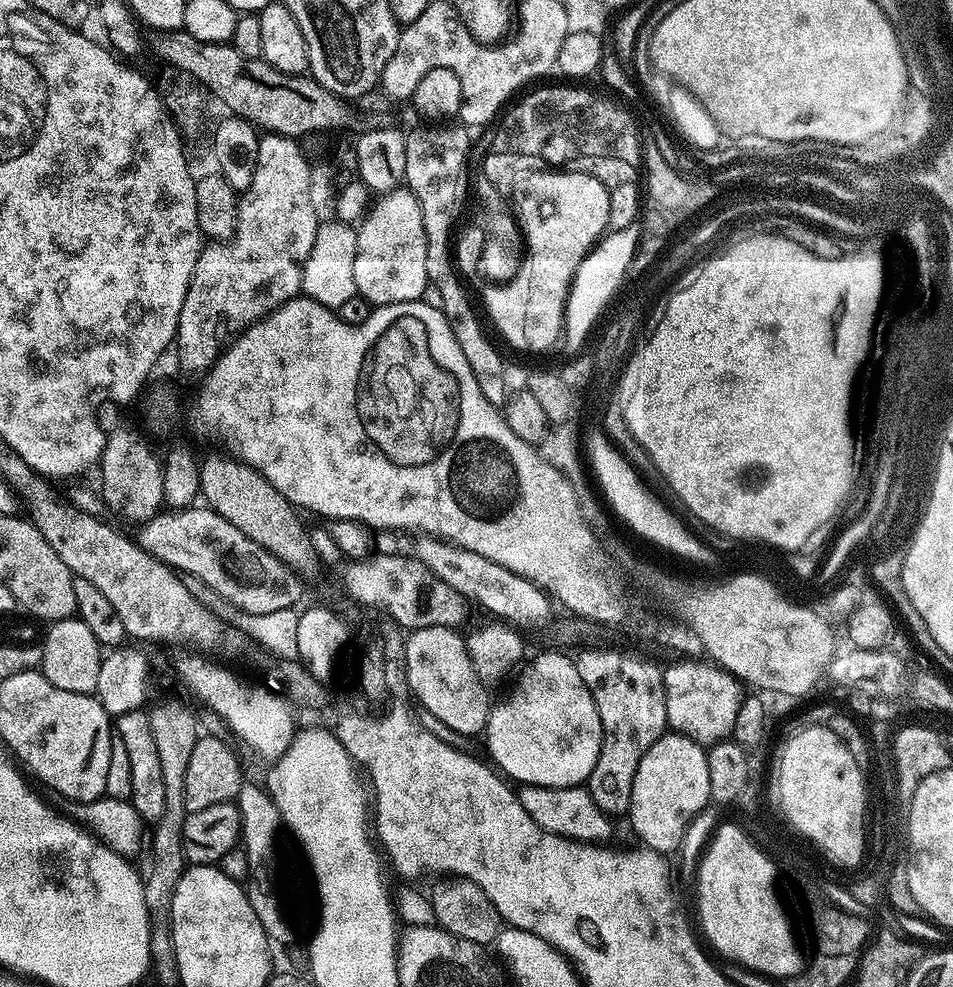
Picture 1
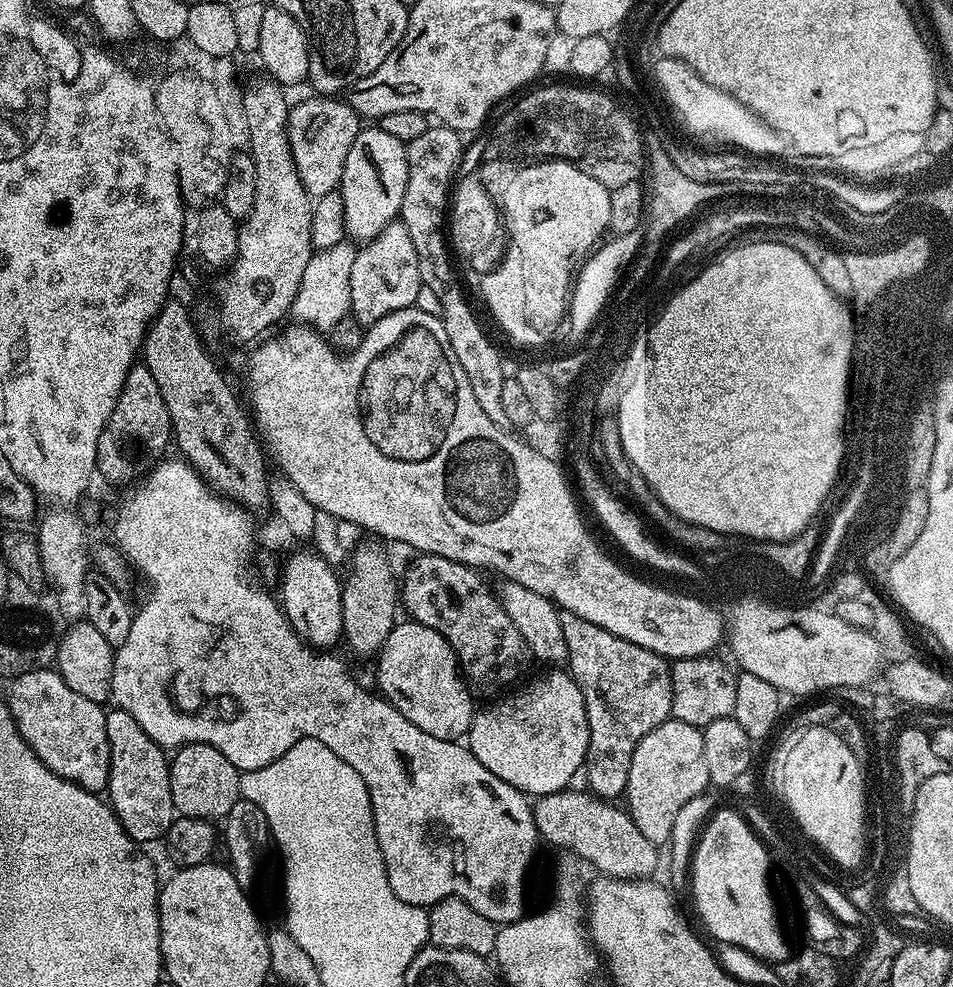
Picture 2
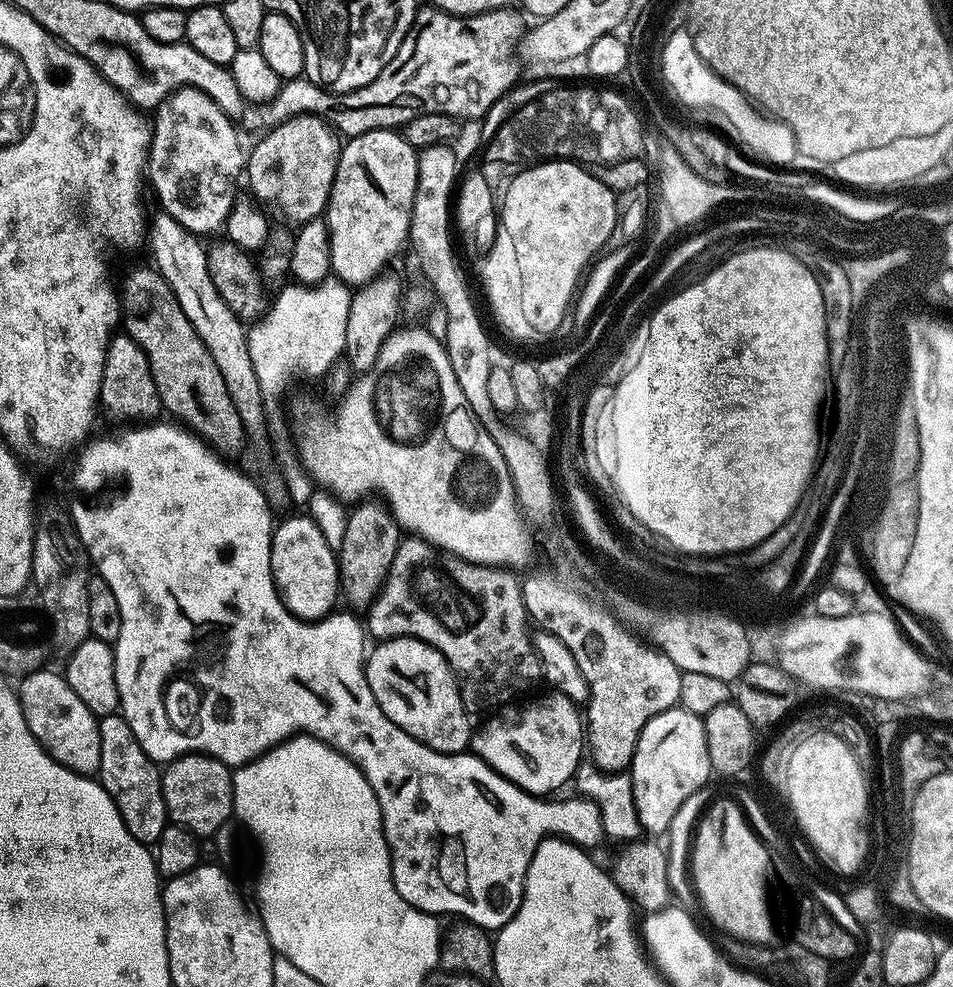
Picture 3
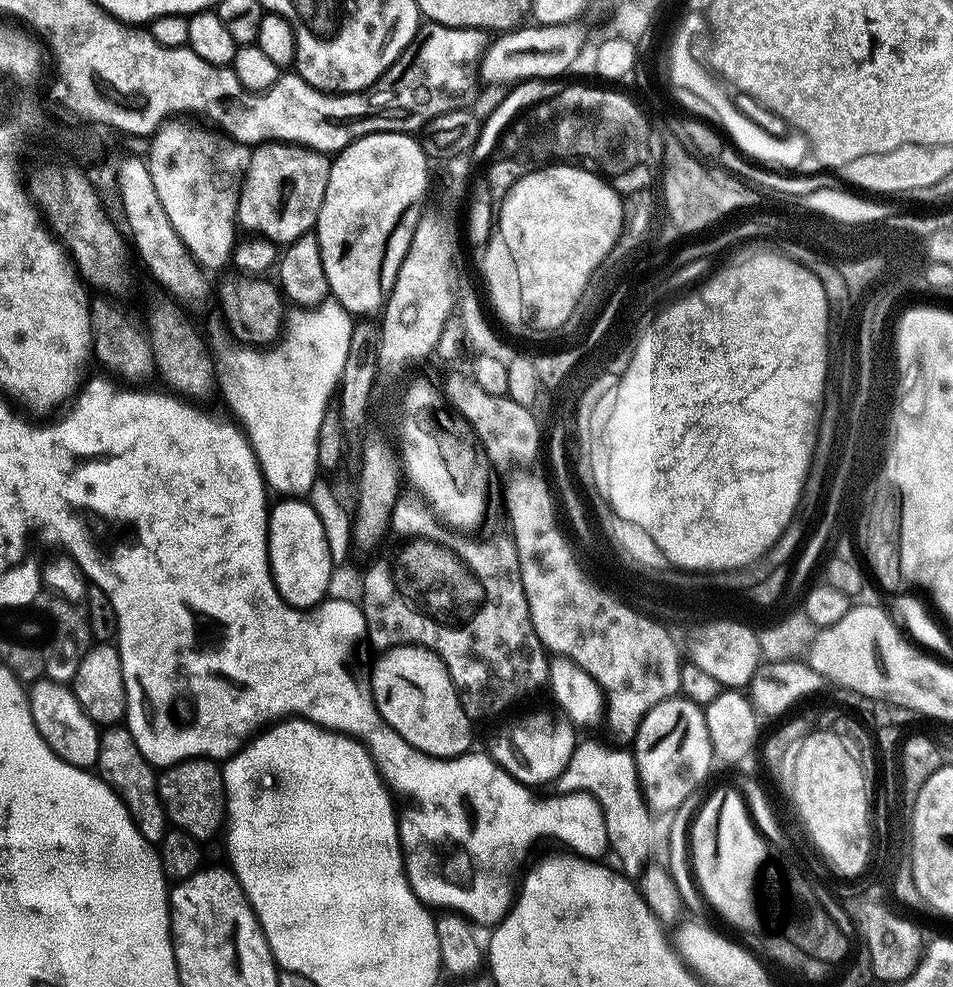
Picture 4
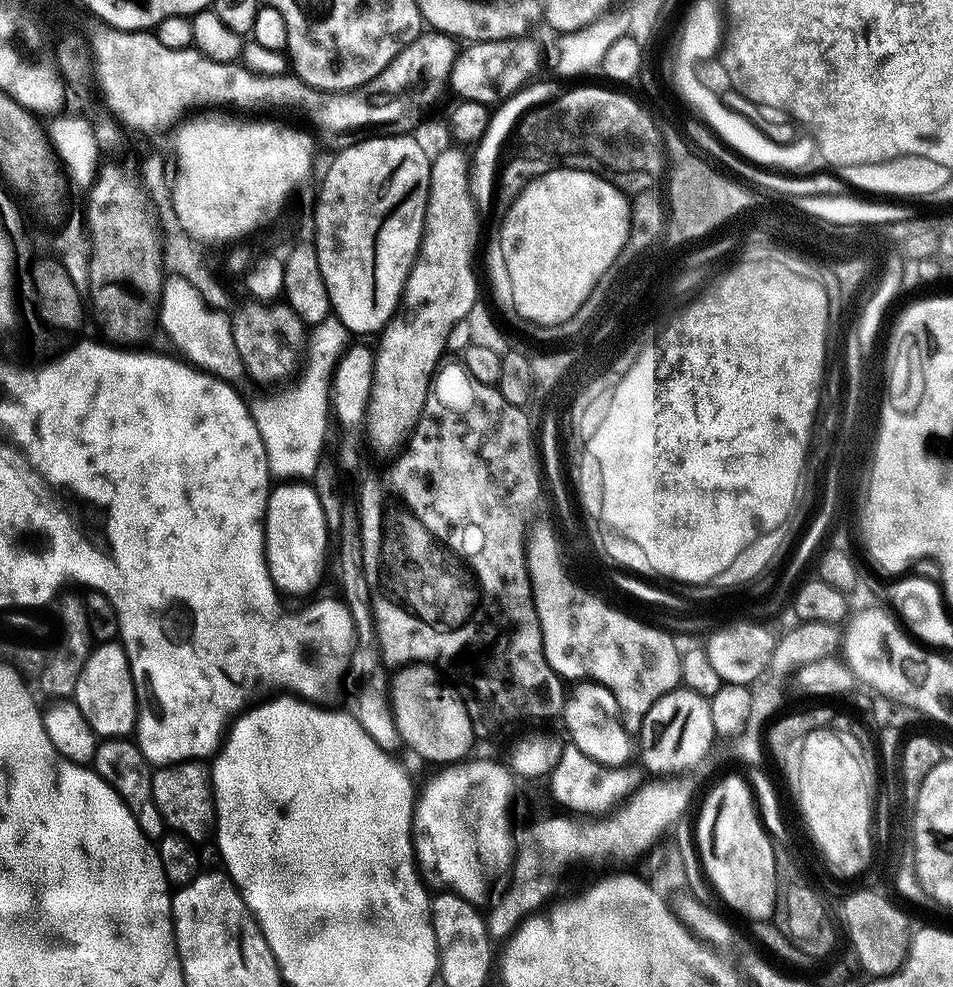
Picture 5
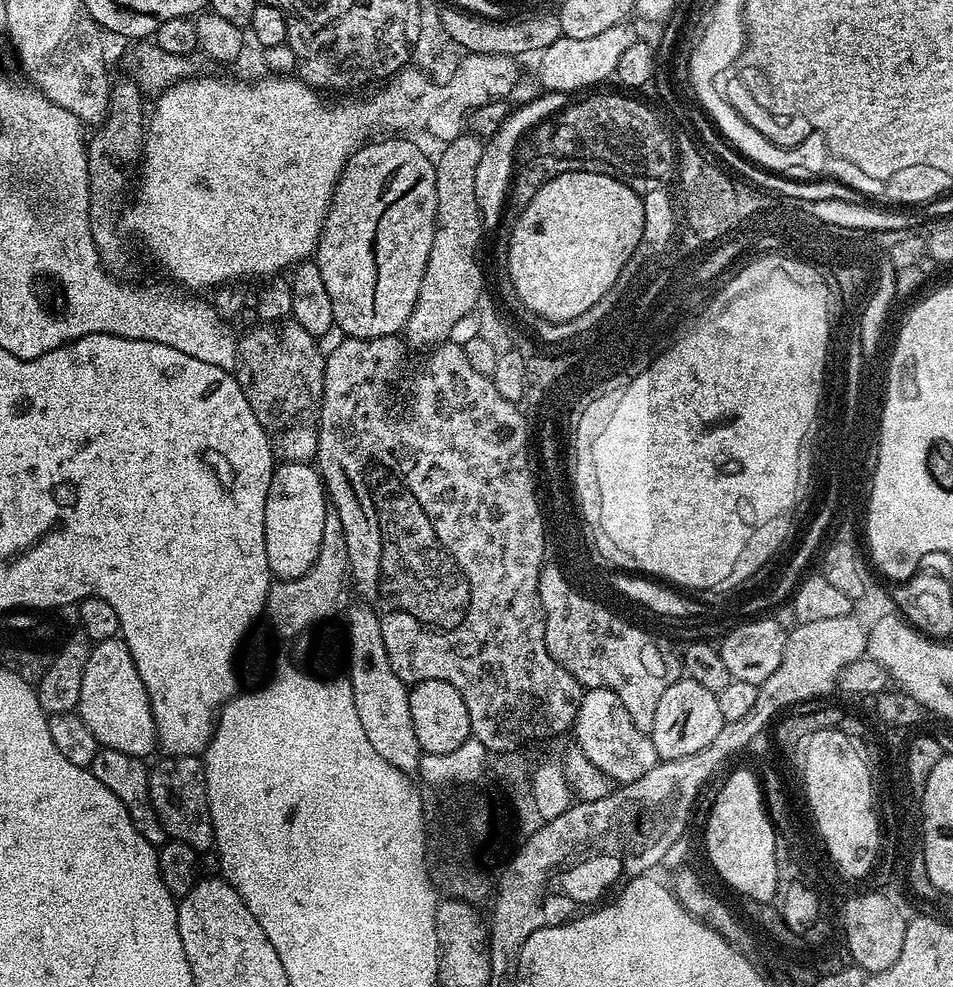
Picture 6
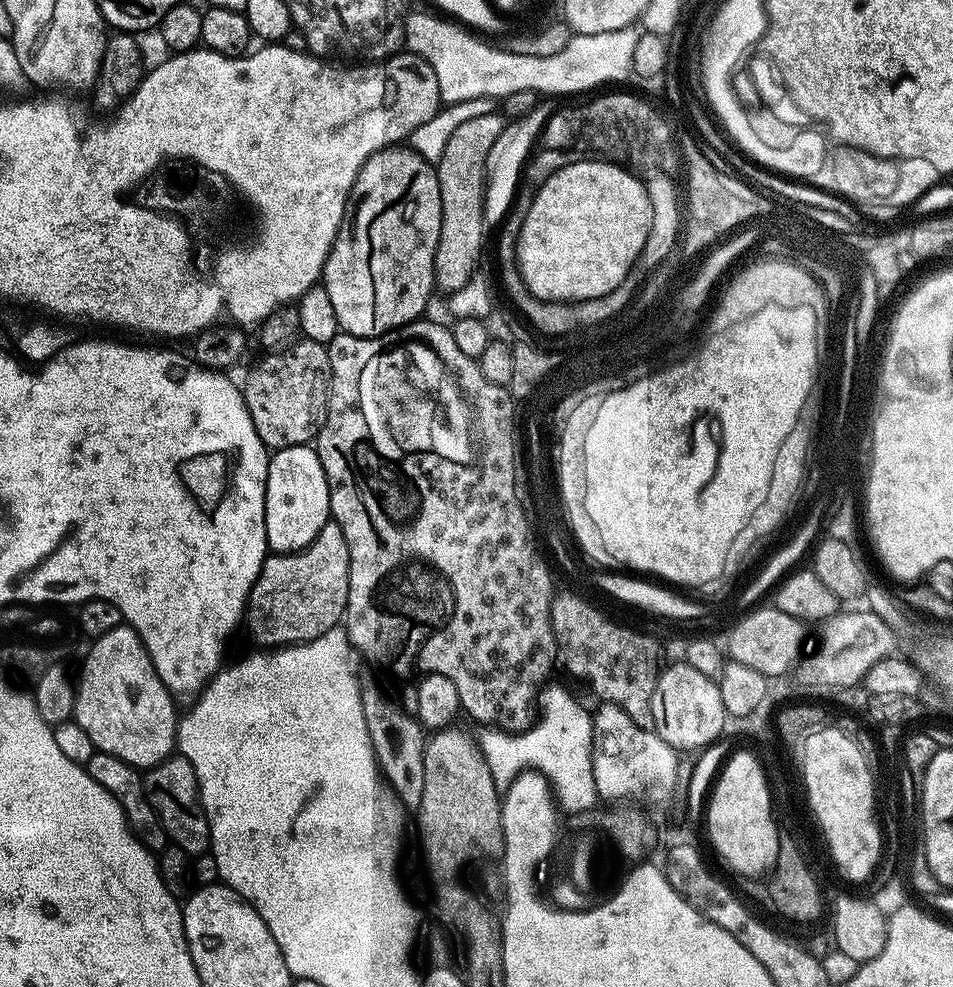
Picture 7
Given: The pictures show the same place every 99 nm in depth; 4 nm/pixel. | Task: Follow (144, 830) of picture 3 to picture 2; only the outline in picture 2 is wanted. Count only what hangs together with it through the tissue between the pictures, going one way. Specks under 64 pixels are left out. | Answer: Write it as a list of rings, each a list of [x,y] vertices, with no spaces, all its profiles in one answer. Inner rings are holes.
[[[112,706],[105,711],[104,717],[110,746],[106,800],[112,805],[112,813],[137,845],[144,846],[159,836],[160,839],[167,837],[178,813],[170,794],[170,760],[165,749],[159,748],[150,734],[146,734],[146,730],[142,730],[142,726],[138,726],[138,722],[126,714],[126,710]]]

